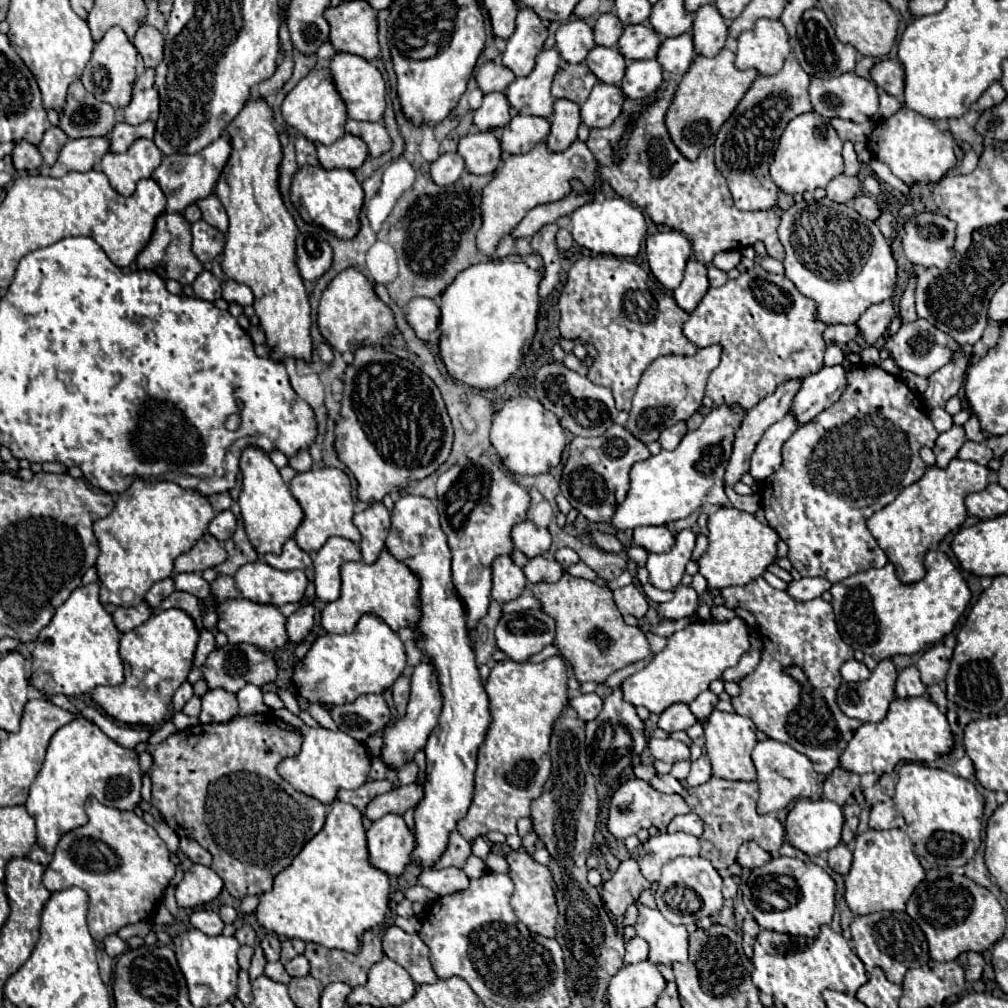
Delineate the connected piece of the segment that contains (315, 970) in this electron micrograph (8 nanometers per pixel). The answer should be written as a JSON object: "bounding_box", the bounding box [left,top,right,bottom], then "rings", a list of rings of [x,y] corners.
{"bounding_box":[304,931,384,989],"rings":[[[366,931],[358,955],[328,949],[316,943],[306,943],[304,957],[310,961],[310,975],[318,979],[322,985],[342,981],[354,989],[366,983],[370,967],[384,957],[384,951],[382,939],[372,931]]]}

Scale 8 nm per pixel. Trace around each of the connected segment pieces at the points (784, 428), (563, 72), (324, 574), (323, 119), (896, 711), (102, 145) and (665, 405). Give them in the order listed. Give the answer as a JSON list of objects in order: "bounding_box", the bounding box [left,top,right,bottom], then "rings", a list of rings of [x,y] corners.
[{"bounding_box":[750,413,798,481],"rings":[[[788,413],[782,421],[768,427],[768,431],[758,441],[754,455],[750,459],[750,475],[756,481],[764,481],[768,475],[780,469],[782,465],[780,447],[796,429],[798,429],[798,423],[796,423],[796,415],[792,413]]]},{"bounding_box":[552,63,598,105],"rings":[[[564,63],[564,67],[558,69],[558,73],[554,75],[554,83],[552,83],[552,95],[554,99],[572,99],[578,105],[582,105],[592,87],[598,83],[596,75],[592,75],[592,71],[588,71],[586,63]]]},{"bounding_box":[314,537,360,603],"rings":[[[330,537],[326,545],[316,553],[314,557],[314,569],[316,569],[316,595],[324,603],[336,601],[340,597],[340,567],[346,561],[360,561],[360,549],[344,539],[344,537]]]},{"bounding_box":[282,67,348,145],"rings":[[[328,67],[312,69],[284,99],[282,103],[282,115],[290,127],[294,127],[298,133],[302,133],[306,139],[314,143],[330,145],[346,135],[344,123],[348,119],[346,103],[340,99],[340,93],[336,91],[336,85],[332,83],[332,73]]]},{"bounding_box":[840,697,954,775],"rings":[[[896,697],[890,703],[890,711],[880,723],[864,723],[848,743],[846,751],[840,757],[840,767],[854,771],[858,775],[866,771],[874,773],[890,773],[900,761],[918,761],[932,763],[936,757],[950,753],[954,745],[952,731],[946,715],[938,709],[938,705],[928,697]]]},{"bounding_box":[50,137,110,177],"rings":[[[80,137],[68,139],[58,161],[50,169],[52,177],[64,177],[70,171],[90,171],[100,165],[104,153],[110,151],[110,137]]]},{"bounding_box":[626,345,722,443],"rings":[[[710,345],[700,349],[696,355],[658,357],[642,375],[642,381],[632,399],[632,409],[626,429],[642,443],[650,443],[656,441],[660,431],[664,431],[666,427],[678,421],[688,421],[702,405],[706,379],[712,373],[712,369],[718,367],[720,353],[722,353],[720,345]]]}]

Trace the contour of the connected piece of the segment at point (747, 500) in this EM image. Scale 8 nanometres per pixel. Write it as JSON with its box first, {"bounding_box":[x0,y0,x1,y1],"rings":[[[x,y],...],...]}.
{"bounding_box":[726,489,760,513],"rings":[[[726,489],[726,495],[730,499],[730,505],[740,509],[740,511],[748,511],[748,513],[756,513],[760,509],[760,497],[758,495],[738,495],[734,489]]]}

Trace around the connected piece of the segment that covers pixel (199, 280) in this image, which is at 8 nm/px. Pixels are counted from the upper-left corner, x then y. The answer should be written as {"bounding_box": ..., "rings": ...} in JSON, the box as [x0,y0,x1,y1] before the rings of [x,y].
{"bounding_box":[192,271,220,301],"rings":[[[202,271],[194,279],[192,289],[194,289],[194,295],[198,299],[204,299],[204,301],[216,301],[216,299],[220,299],[220,281],[210,271]]]}

